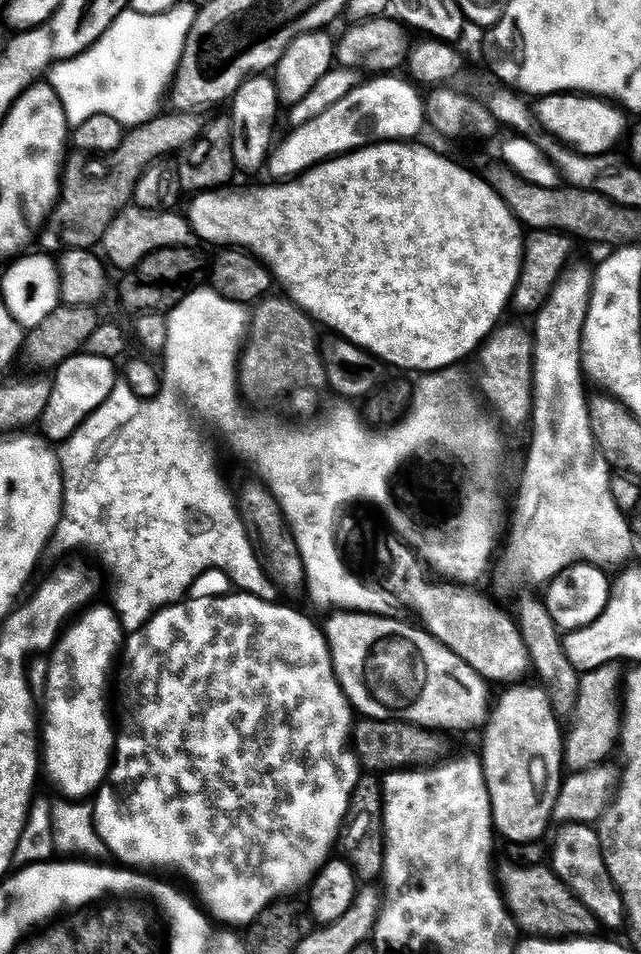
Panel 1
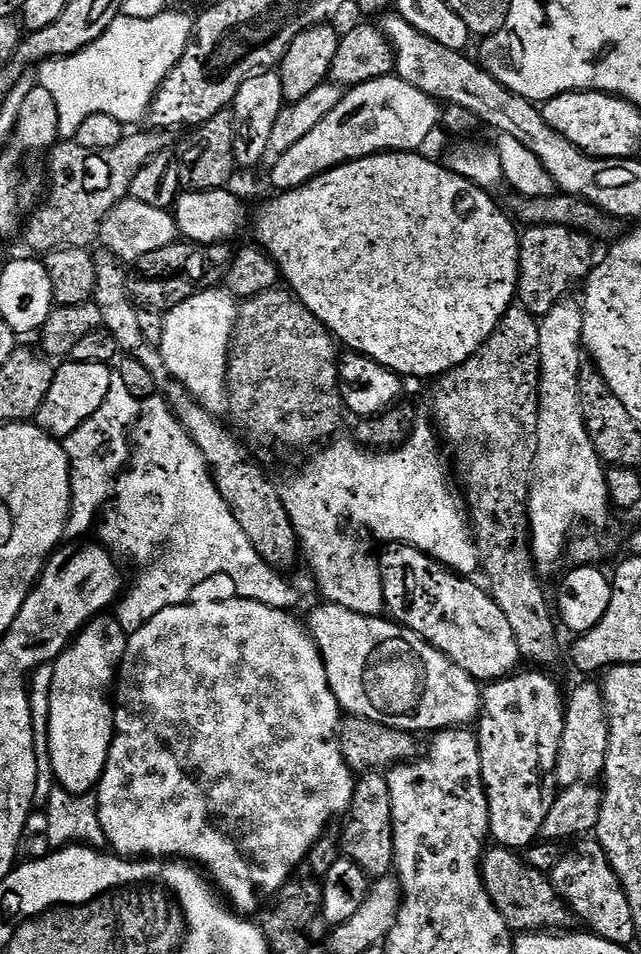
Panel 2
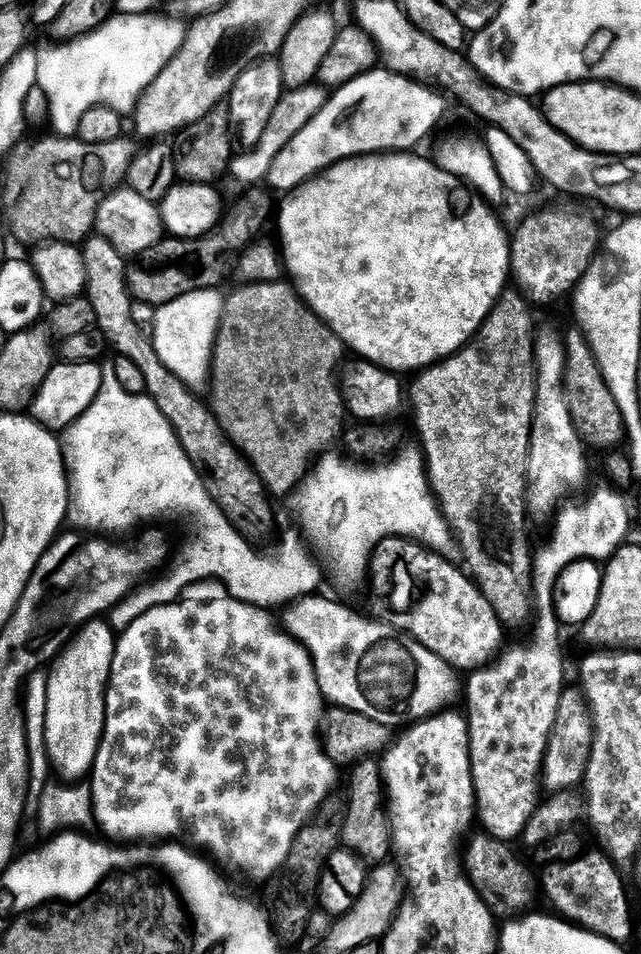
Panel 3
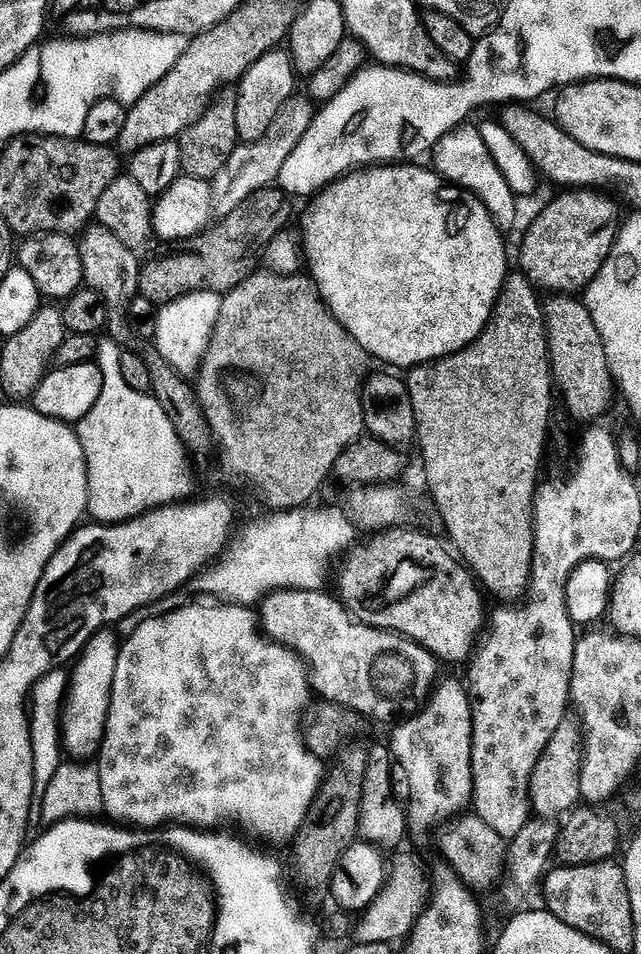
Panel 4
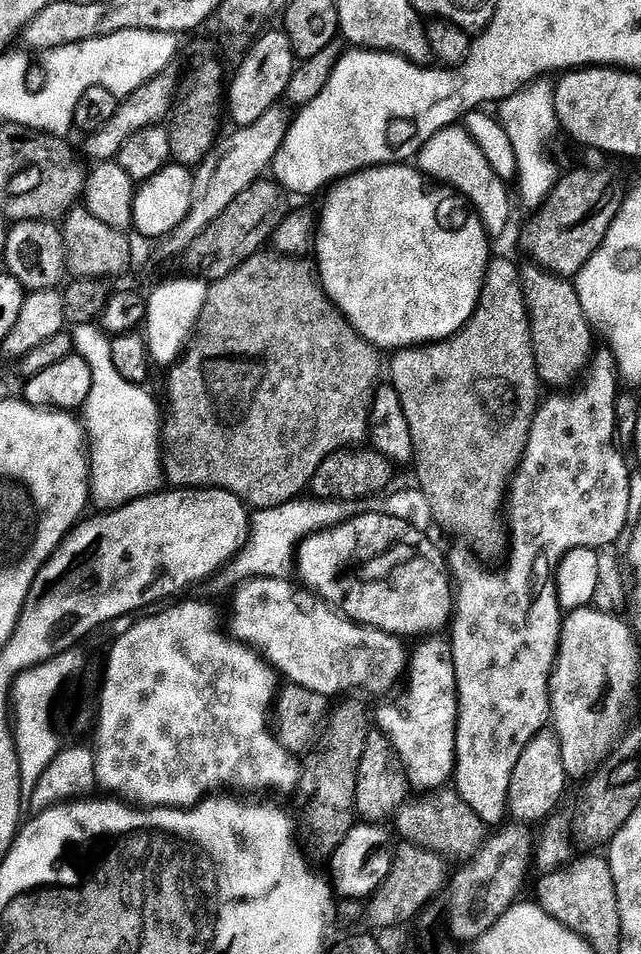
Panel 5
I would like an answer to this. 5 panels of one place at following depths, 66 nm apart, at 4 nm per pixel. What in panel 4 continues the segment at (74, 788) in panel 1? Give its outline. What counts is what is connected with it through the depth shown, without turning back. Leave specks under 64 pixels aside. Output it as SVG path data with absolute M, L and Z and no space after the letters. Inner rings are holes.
M101 630L87 637L84 653L76 664L76 669L70 672L70 687L66 693L66 699L62 705L62 748L72 758L92 758L99 753L100 744L104 741L104 731L108 721L108 710L112 687L114 686L114 670L118 666L118 654L120 653L121 641L116 640L112 630Z

